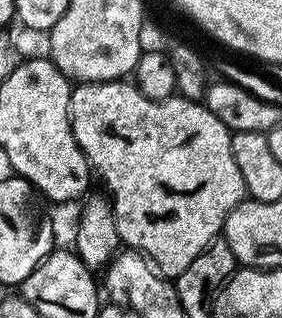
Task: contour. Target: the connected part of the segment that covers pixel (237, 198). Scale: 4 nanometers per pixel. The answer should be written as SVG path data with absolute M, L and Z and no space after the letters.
M128 80L86 82L73 89L68 114L72 117L72 135L76 138L77 144L80 145L80 151L87 156L89 167L94 171L95 177L97 174L108 185L109 192L107 191L107 193L110 195L112 214L116 217L116 227L121 243L151 259L155 269L169 280L174 280L182 272L186 272L186 268L192 263L194 256L203 252L211 242L217 241L230 212L245 201L246 191L242 172L238 172L238 163L234 160L234 152L232 151L233 131L225 127L222 120L199 101L183 96L169 96L159 100L147 98L139 88Z

